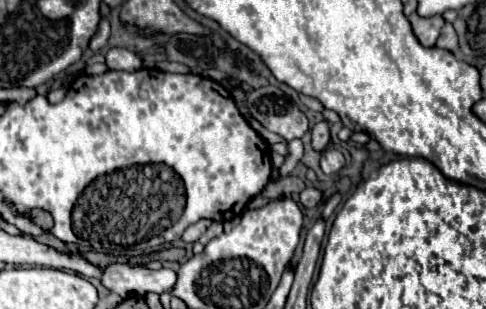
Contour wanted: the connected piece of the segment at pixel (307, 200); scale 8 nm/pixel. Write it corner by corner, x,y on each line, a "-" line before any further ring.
306,187
302,193
300,193
300,203
306,207
306,209
312,209
316,207
318,203
322,201
322,193
314,187

